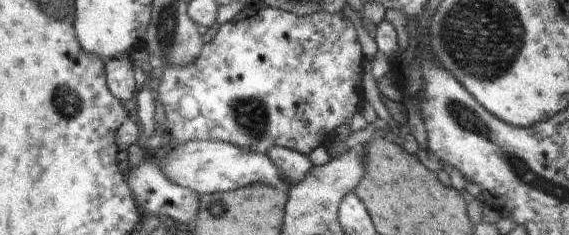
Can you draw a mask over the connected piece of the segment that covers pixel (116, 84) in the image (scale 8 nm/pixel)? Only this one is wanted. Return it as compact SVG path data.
M123 54L104 64L109 90L127 106L133 106L137 90L135 88L135 71L129 54Z

